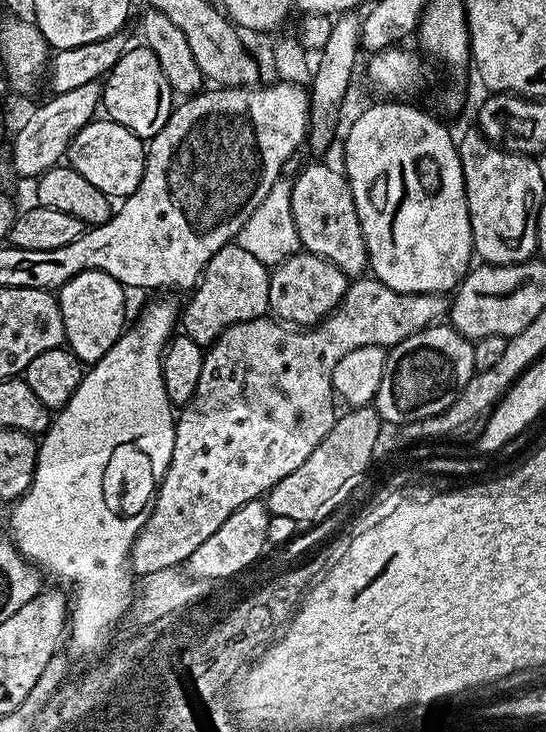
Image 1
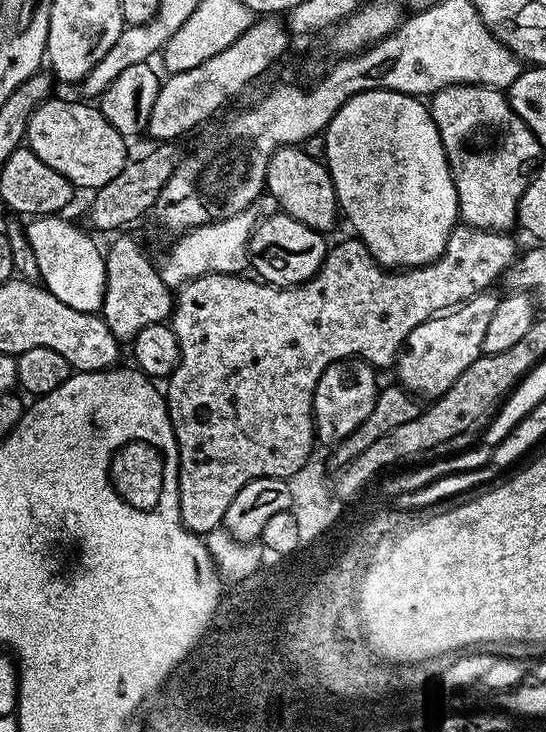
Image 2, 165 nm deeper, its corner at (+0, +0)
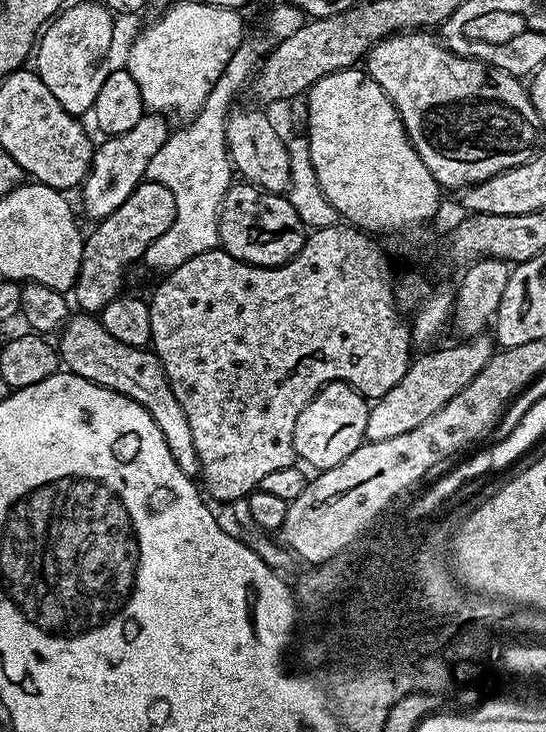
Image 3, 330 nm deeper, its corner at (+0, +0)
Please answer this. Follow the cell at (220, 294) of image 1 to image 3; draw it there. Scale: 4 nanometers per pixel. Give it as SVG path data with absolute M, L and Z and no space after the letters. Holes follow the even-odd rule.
M153 180L139 184L134 194L130 194L130 198L126 198L126 202L122 202L122 206L118 206L112 216L95 225L92 236L91 232L85 235L78 278L71 290L75 307L77 304L80 307L77 309L84 314L99 314L115 296L121 295L124 271L135 260L136 263L143 261L148 246L172 225L175 217L174 194L170 194L166 186Z

